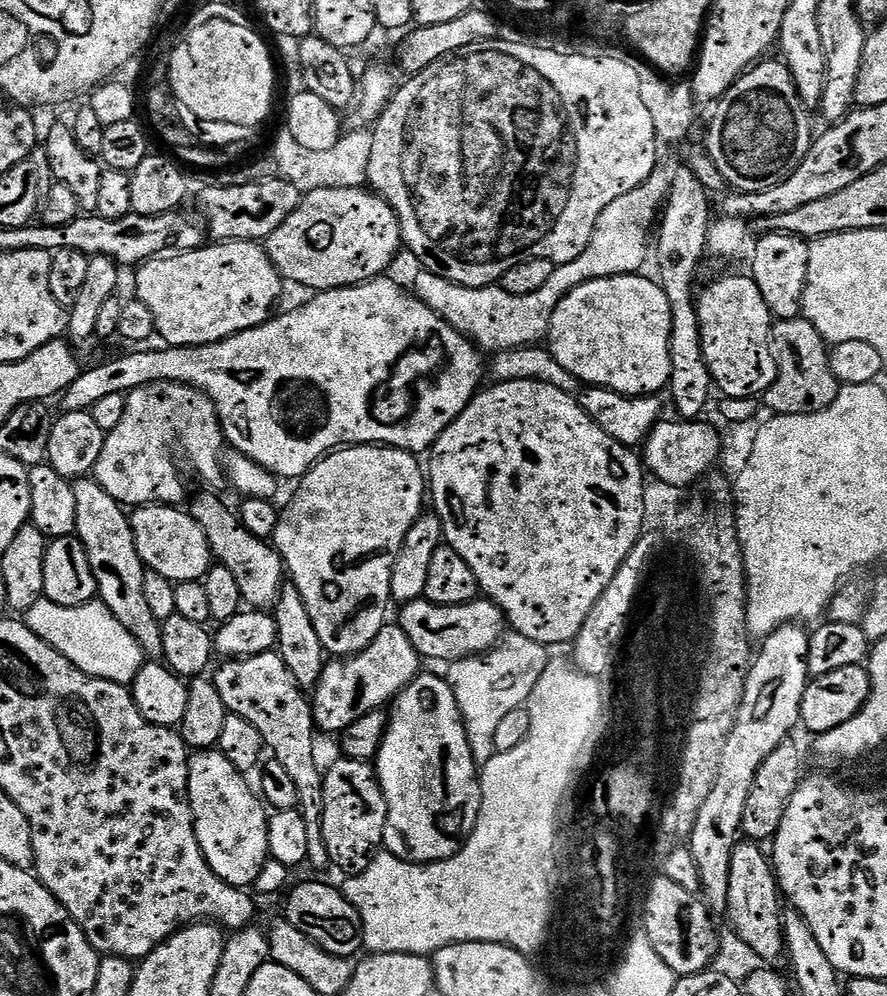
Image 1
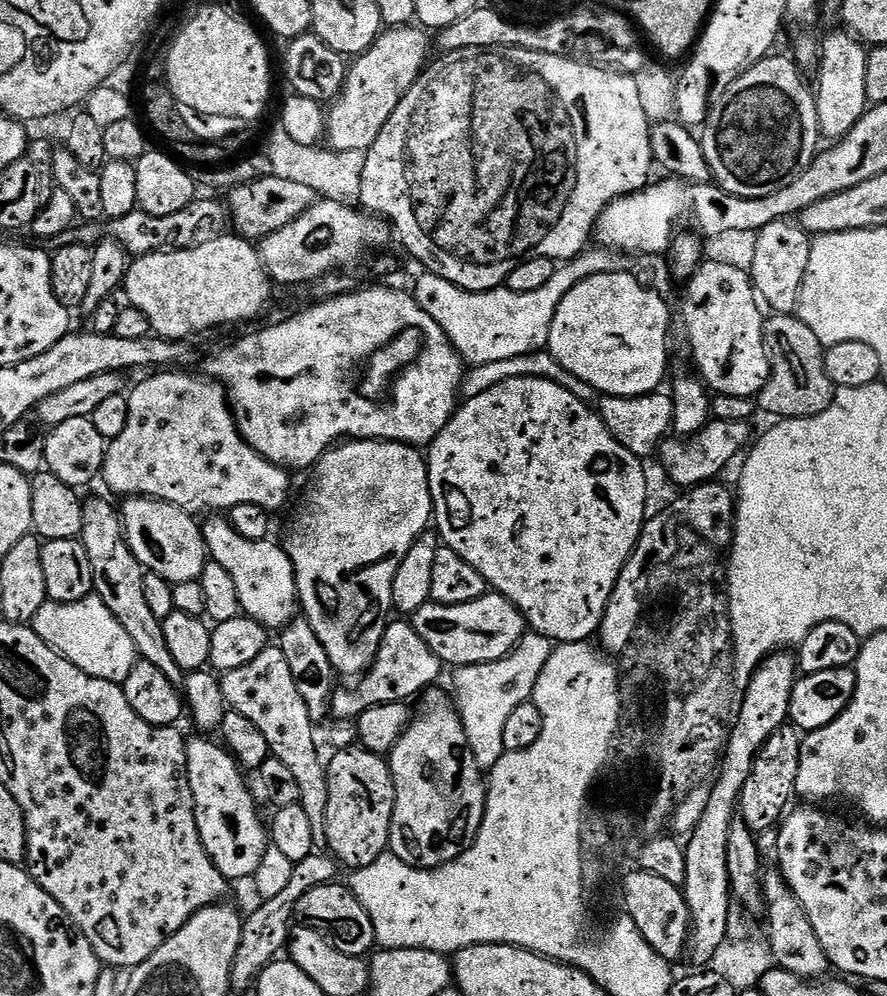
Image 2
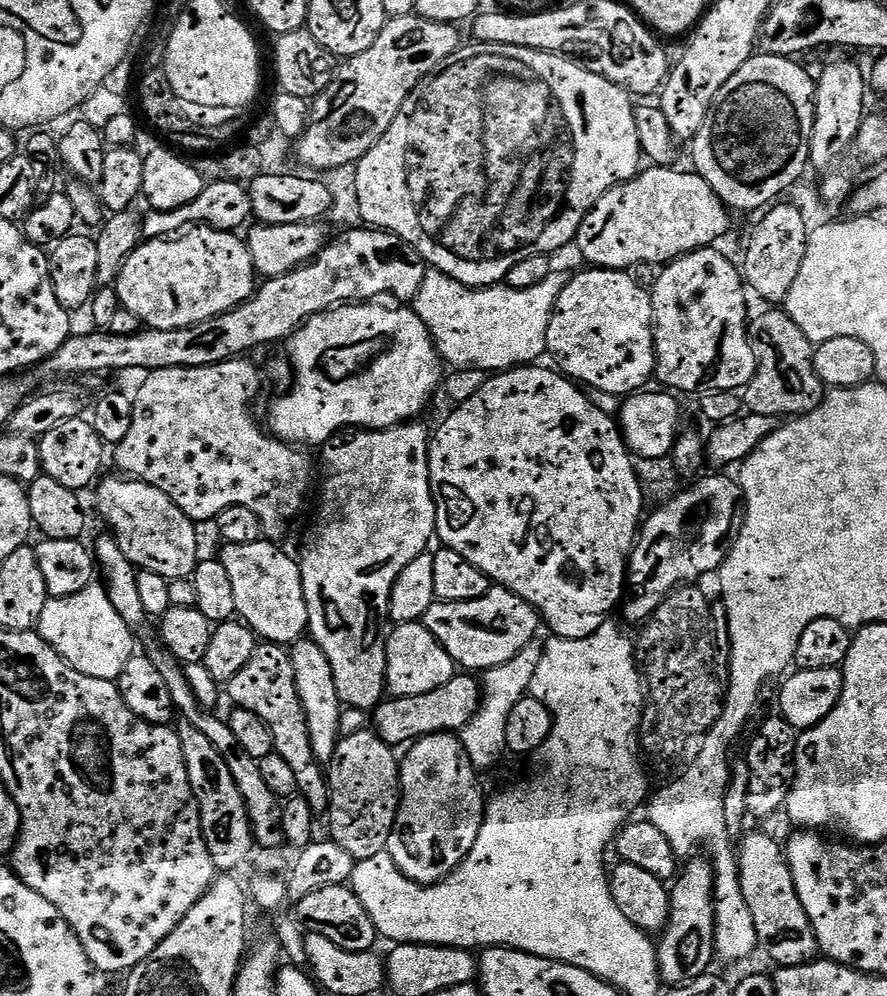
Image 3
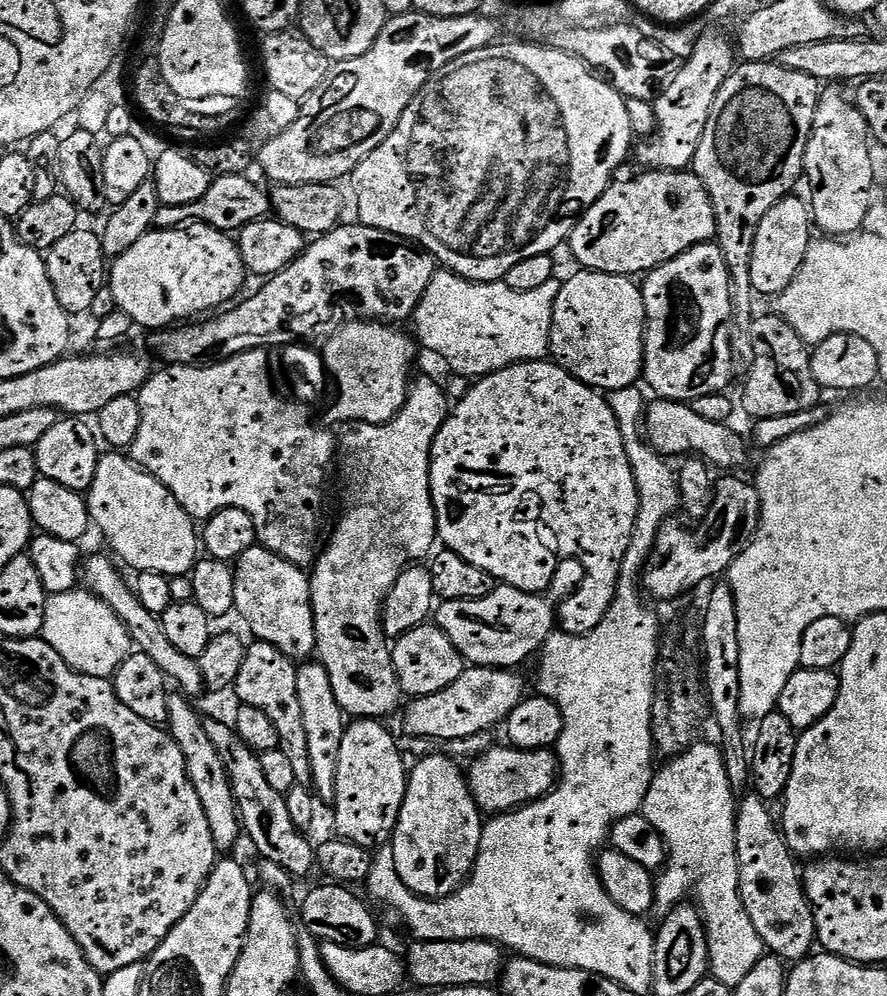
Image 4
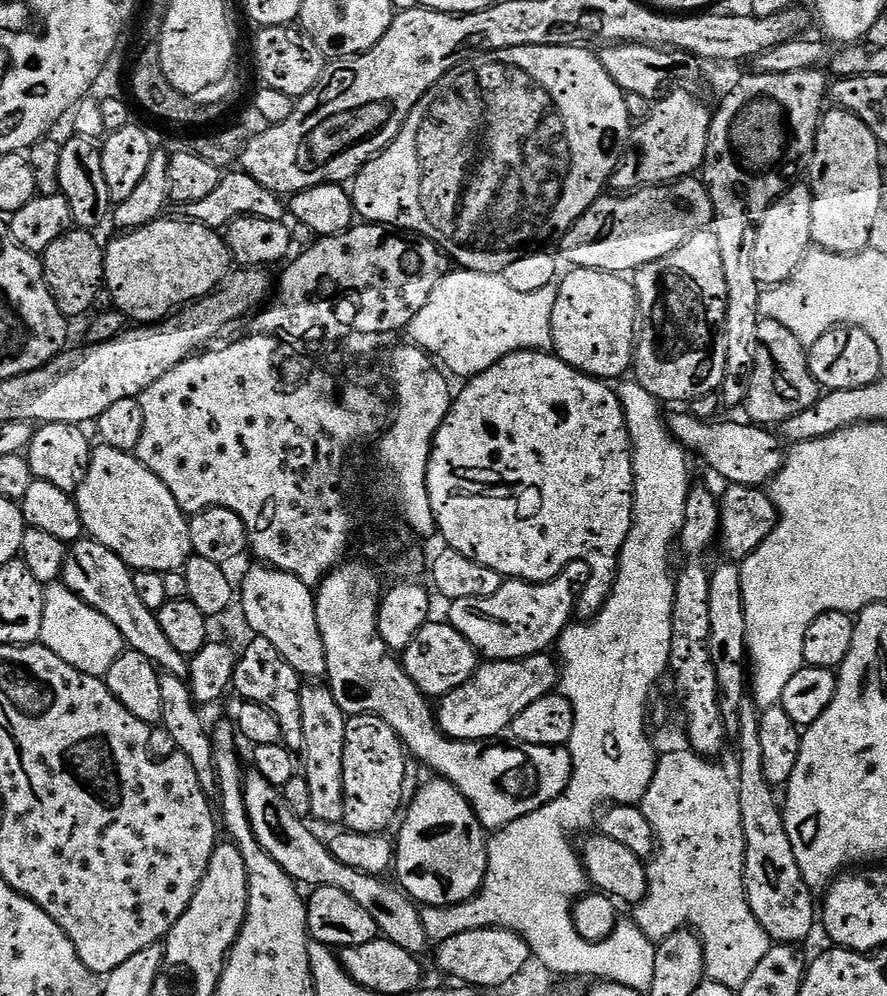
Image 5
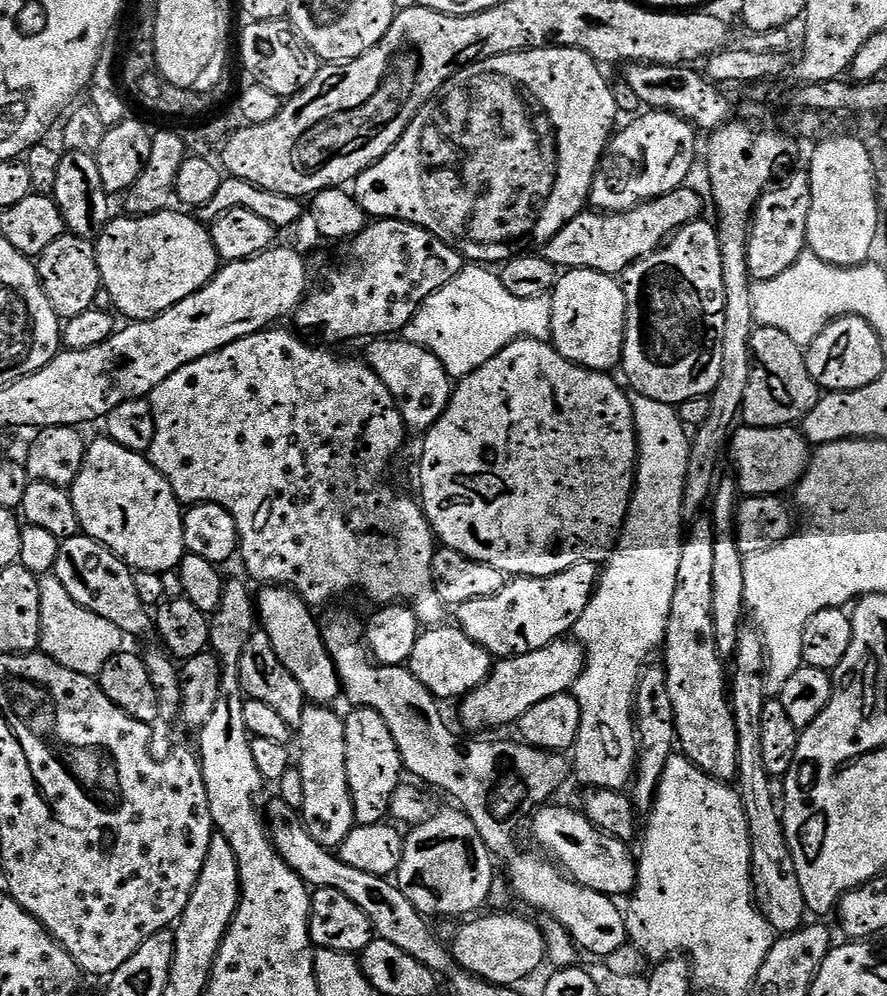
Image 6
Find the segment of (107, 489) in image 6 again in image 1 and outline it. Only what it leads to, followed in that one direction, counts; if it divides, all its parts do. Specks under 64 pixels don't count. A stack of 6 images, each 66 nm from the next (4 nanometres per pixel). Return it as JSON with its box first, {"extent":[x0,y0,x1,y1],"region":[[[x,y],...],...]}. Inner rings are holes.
{"extent":[131,506,214,582],"region":[[[140,506],[131,513],[134,542],[145,569],[162,574],[162,578],[179,582],[203,581],[214,563],[212,548],[202,526],[180,506]]]}

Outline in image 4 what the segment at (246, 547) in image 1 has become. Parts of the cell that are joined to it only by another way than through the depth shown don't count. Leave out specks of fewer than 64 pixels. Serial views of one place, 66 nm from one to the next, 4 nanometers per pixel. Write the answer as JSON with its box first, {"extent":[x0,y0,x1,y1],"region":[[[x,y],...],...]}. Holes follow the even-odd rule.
{"extent":[234,546,316,662],"region":[[[259,546],[246,550],[234,562],[234,612],[248,623],[256,640],[265,640],[270,646],[282,650],[294,662],[304,662],[316,652],[316,623],[312,617],[312,582],[309,573],[296,564],[286,562],[278,554]]]}

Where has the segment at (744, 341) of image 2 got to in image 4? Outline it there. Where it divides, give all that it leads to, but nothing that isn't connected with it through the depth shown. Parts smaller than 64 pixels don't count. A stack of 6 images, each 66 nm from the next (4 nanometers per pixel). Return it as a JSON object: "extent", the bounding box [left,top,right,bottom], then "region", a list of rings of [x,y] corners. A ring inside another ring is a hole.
{"extent":[642,242,734,402],"region":[[[709,242],[699,244],[666,262],[662,266],[652,269],[642,280],[644,305],[646,306],[646,323],[644,324],[644,370],[642,373],[643,383],[648,383],[656,391],[655,395],[661,400],[678,400],[691,402],[702,398],[702,394],[714,394],[724,392],[727,384],[732,380],[732,348],[734,352],[734,340],[732,344],[732,332],[734,333],[734,313],[732,311],[732,275],[728,272],[726,258],[722,254],[719,243]]]}

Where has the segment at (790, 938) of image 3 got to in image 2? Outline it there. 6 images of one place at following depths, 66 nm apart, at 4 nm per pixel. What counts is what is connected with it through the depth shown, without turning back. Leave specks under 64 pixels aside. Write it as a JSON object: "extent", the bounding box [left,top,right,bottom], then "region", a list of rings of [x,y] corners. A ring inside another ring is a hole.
{"extent":[764,870,829,978],"region":[[[778,870],[765,871],[764,882],[764,916],[768,920],[768,938],[766,945],[772,954],[775,967],[786,970],[795,976],[820,978],[829,971],[826,950],[822,950],[822,942],[818,942],[818,934],[814,934],[814,926],[810,926],[810,918],[806,918],[806,910],[802,902],[790,890],[784,876]]]}

